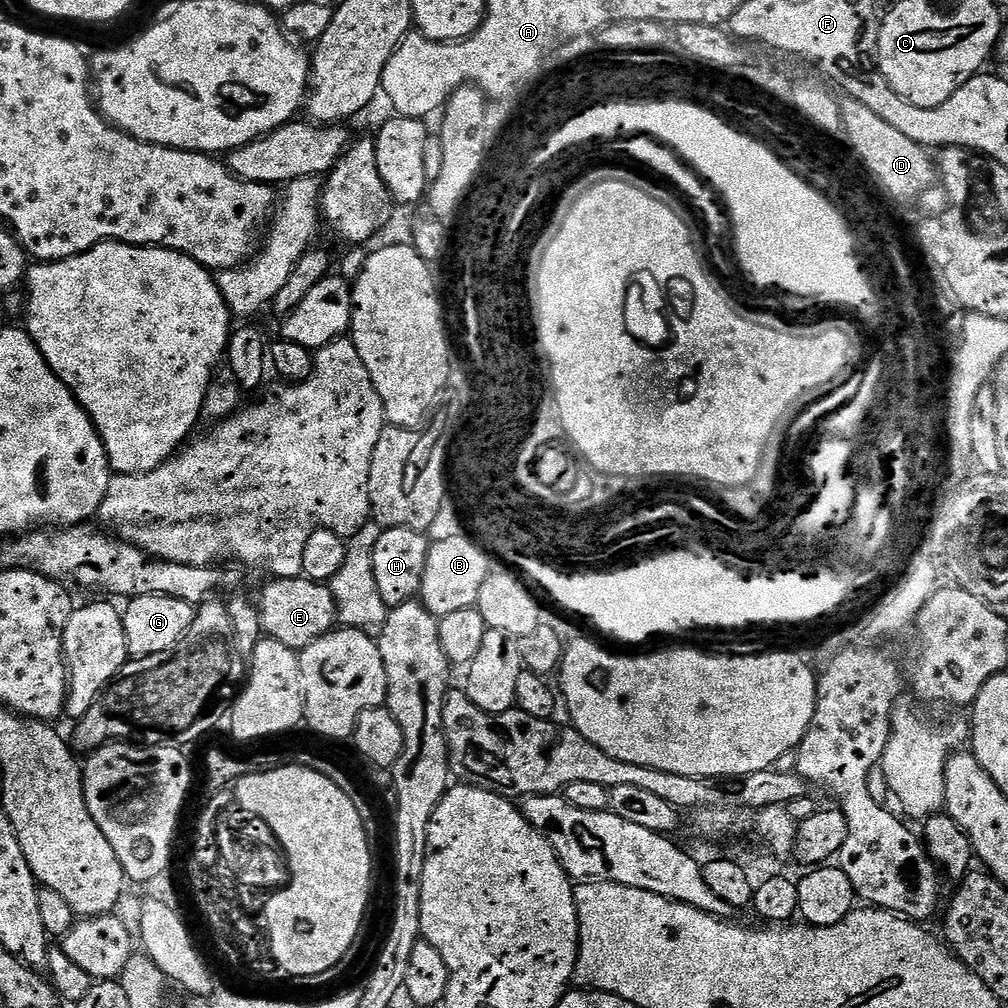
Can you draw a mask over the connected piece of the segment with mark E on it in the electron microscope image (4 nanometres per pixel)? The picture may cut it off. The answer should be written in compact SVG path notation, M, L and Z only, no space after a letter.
M272 578L269 581L269 584L260 592L258 609L263 631L271 639L291 648L303 650L314 643L318 637L333 631L338 617L334 594L327 583L303 578L291 580Z

